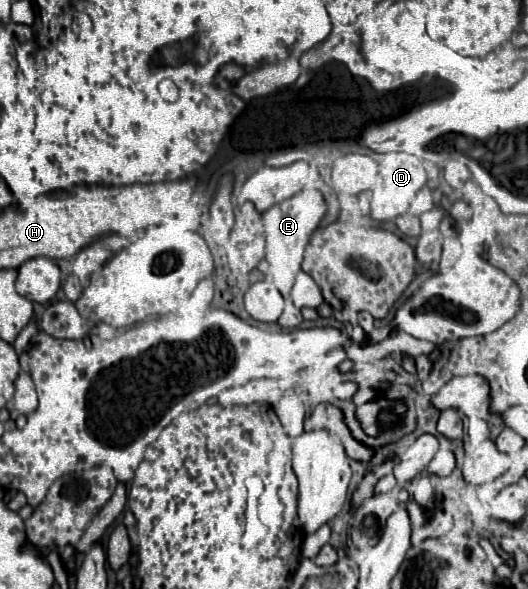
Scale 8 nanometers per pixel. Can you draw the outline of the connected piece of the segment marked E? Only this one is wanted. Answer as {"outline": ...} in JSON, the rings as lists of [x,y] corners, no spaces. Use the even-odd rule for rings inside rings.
{"outline":[[[301,190],[299,194],[271,206],[263,212],[265,224],[265,258],[269,262],[269,272],[279,288],[279,292],[287,298],[291,294],[291,286],[295,282],[295,274],[301,270],[303,248],[309,242],[309,236],[319,226],[321,216],[325,214],[325,200],[315,190]]]}

